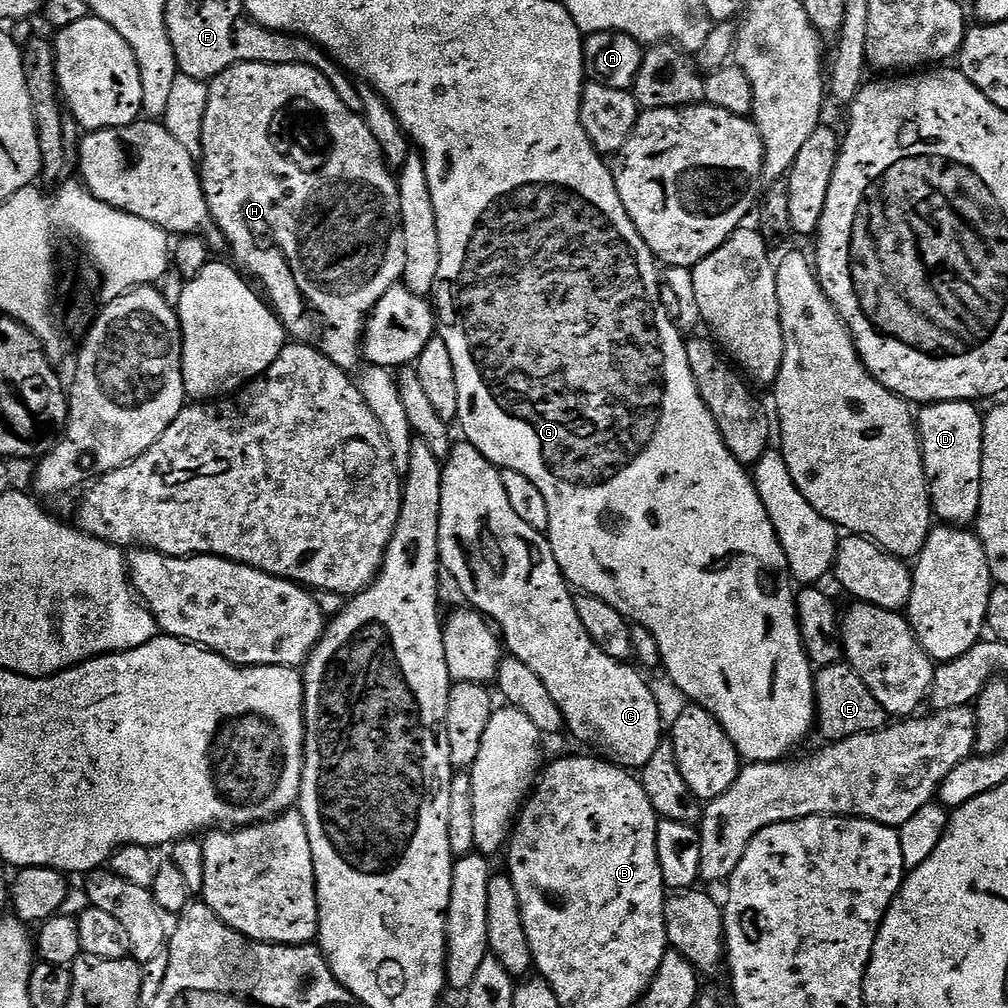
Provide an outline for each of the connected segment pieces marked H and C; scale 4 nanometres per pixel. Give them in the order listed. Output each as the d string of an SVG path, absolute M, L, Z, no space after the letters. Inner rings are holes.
M250 62L249 64L235 64L230 66L222 74L218 74L207 85L208 101L206 102L205 118L201 130L201 140L199 147L204 150L204 160L199 161L200 181L204 187L204 197L208 203L208 211L211 212L215 227L220 229L224 236L227 247L232 247L232 252L264 283L268 290L267 299L270 301L271 307L277 316L280 317L280 323L284 325L287 335L295 338L301 344L310 344L316 347L323 356L330 358L339 368L345 370L359 369L362 364L362 337L364 334L364 325L369 316L372 315L372 307L379 302L386 290L390 290L394 285L401 283L404 279L404 271L406 270L406 237L402 234L402 202L400 201L400 186L397 177L394 175L393 169L388 167L388 163L384 161L382 150L378 146L378 138L374 138L374 134L370 134L370 126L365 122L361 113L350 110L346 106L346 102L342 102L342 98L338 98L338 94L334 90L334 86L325 76L318 70L314 70L305 64L259 64L258 62ZM280 116L280 136L272 136L272 127L276 124L276 119Z
M467 442L457 443L442 467L438 538L443 571L456 579L461 594L469 600L467 603L495 625L507 651L526 662L526 666L542 678L542 686L550 690L550 698L560 707L567 731L572 731L574 739L593 744L597 753L621 768L644 768L654 750L658 750L662 733L660 704L647 682L639 676L641 673L631 663L610 658L610 654L602 651L590 634L586 634L586 626L582 626L582 618L578 618L576 596L554 558L547 535L528 526L514 512L506 496L506 486L502 486L501 469Z

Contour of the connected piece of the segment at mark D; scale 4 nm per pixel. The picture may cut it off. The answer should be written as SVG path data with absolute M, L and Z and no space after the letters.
M938 400L935 404L925 404L915 417L916 430L920 433L920 453L924 459L924 477L928 480L928 497L932 500L932 511L937 521L948 526L975 525L976 516L980 512L982 502L982 442L984 441L984 416L975 403L967 400Z

